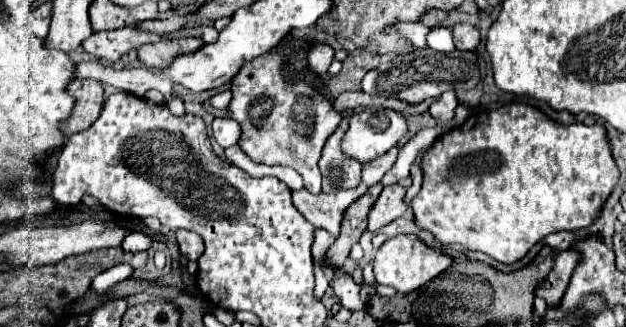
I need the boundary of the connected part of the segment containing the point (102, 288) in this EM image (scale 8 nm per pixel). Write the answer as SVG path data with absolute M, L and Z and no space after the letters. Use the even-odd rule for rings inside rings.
M117 264L117 266L101 272L99 276L95 276L91 288L99 295L109 296L109 290L111 290L115 284L119 284L121 280L129 278L133 272L135 272L133 266L129 266L129 264Z

